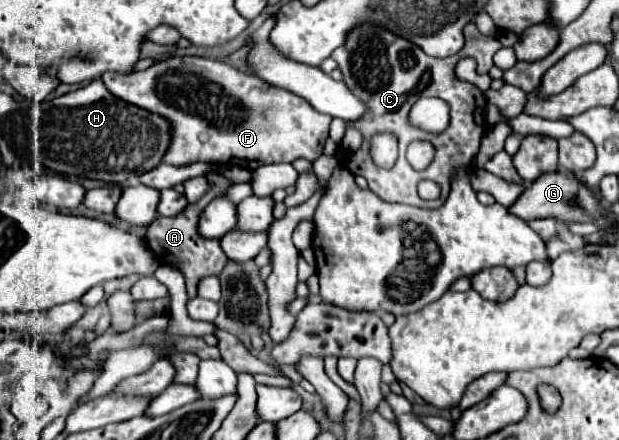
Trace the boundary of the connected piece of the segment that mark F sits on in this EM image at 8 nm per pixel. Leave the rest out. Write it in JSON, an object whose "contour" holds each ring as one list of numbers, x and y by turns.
{"contour":[[166,57,156,61,144,71,132,73,106,73,104,83,110,93,118,99,126,99,148,111,158,111,174,123,174,143,166,153,164,163,168,165,190,165,190,163,212,163,212,165,238,165,254,171,266,163,292,163,298,157,314,161,324,147,330,129,330,115,322,115,312,105,280,87,274,87,260,77,236,71,226,61,204,59,204,57]]}

